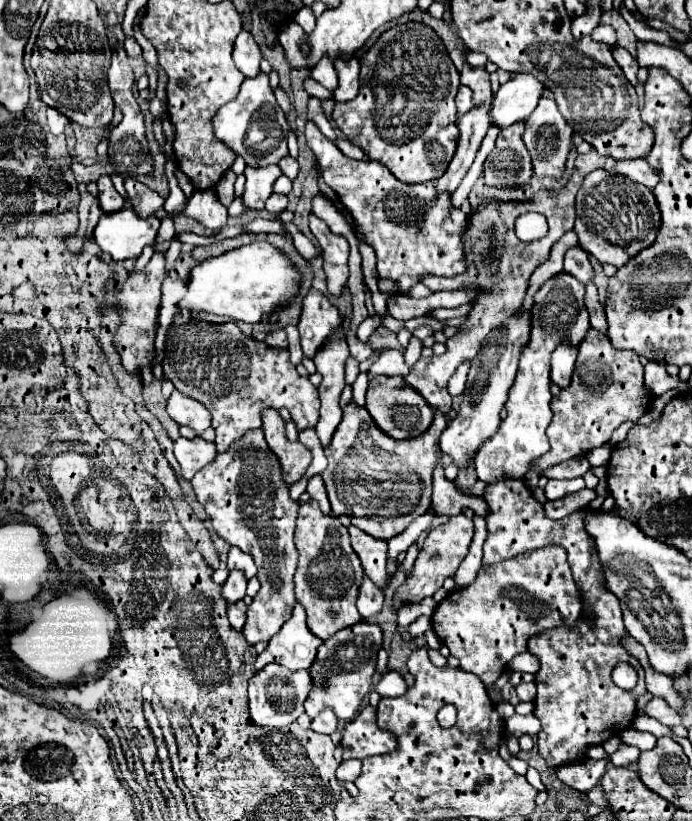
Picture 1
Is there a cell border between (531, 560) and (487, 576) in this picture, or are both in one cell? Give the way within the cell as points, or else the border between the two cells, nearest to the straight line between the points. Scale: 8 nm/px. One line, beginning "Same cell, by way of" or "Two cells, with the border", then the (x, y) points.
Same cell, by way of (503, 579)

